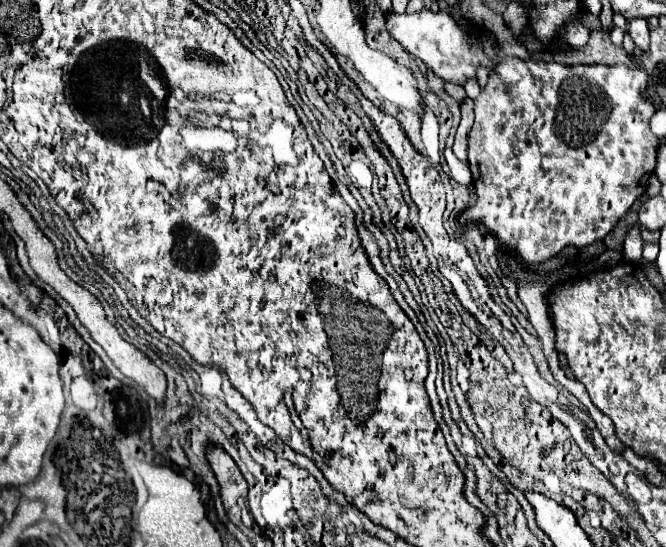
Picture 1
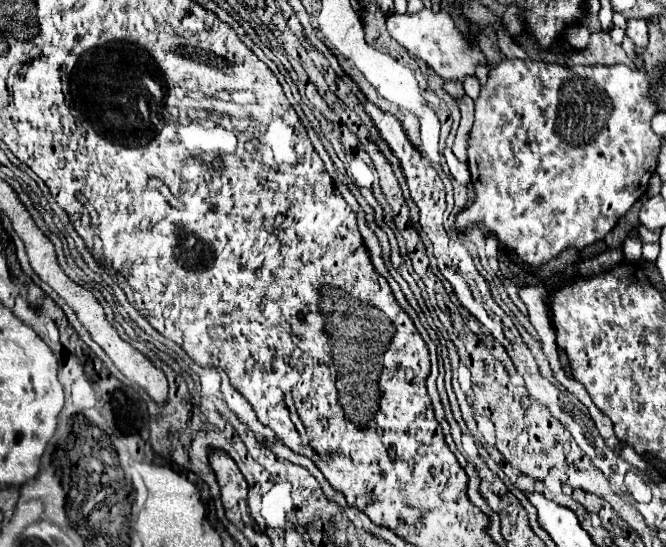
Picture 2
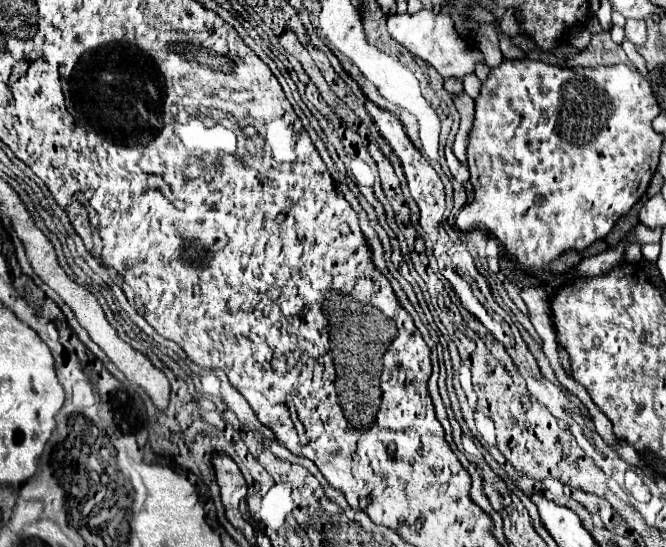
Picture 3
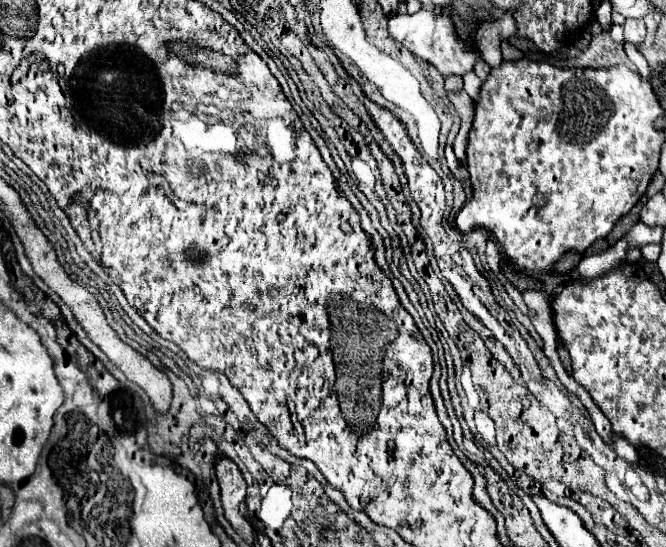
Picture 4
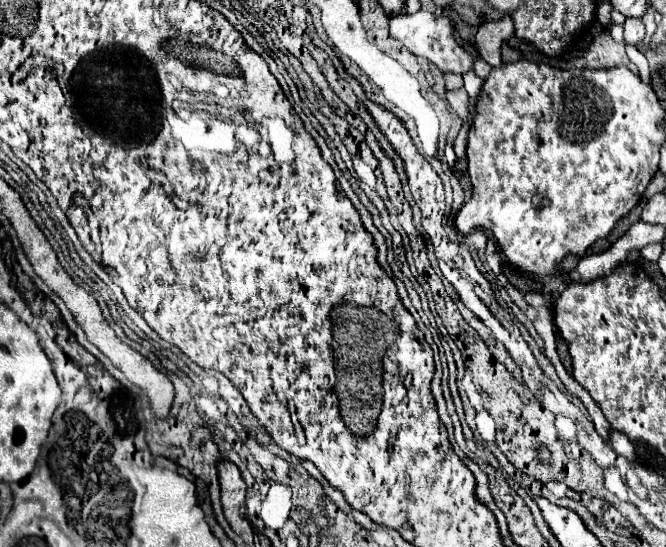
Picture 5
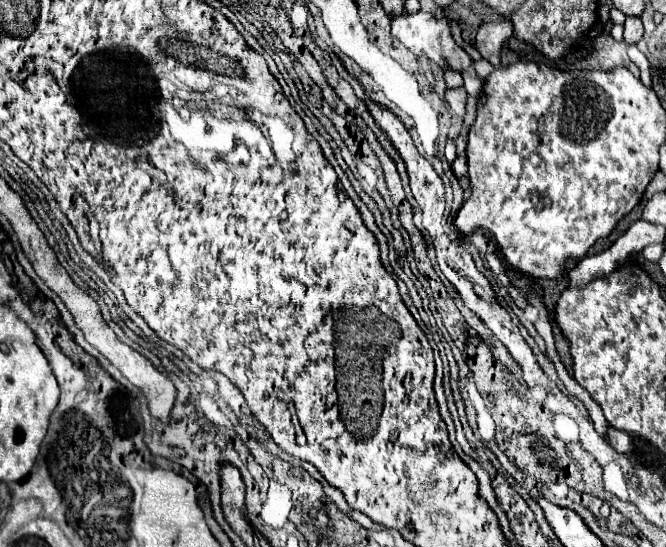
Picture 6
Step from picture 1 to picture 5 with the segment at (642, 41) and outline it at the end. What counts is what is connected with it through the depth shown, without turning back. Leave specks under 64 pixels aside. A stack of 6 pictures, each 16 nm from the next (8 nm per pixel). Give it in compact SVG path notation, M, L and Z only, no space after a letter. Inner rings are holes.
M626 18L624 22L624 40L628 44L640 44L644 38L644 24L640 18Z

